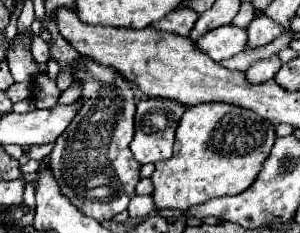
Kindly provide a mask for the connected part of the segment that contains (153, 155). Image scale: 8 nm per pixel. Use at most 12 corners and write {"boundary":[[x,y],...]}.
{"boundary":[[137,104],[131,152],[139,164],[171,158],[183,104]]}

